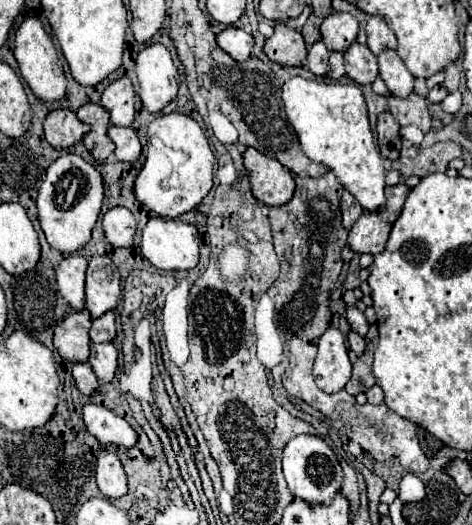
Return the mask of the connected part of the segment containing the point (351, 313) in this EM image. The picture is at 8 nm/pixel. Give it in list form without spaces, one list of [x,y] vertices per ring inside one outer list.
[[[347,307],[347,321],[351,325],[353,331],[357,331],[359,335],[367,335],[367,329],[369,329],[369,323],[365,319],[365,315],[357,309],[357,307]]]

